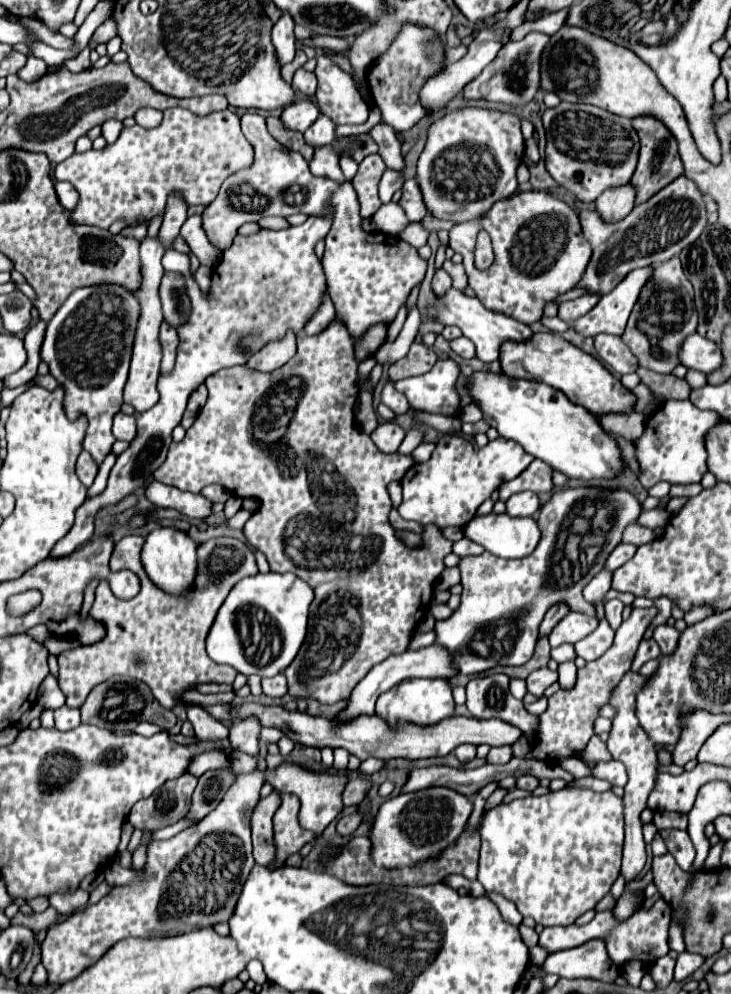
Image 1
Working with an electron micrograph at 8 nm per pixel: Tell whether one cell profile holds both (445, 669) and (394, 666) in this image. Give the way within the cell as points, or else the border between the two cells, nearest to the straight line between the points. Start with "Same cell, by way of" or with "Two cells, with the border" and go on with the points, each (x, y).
Same cell, by way of (419, 670)

